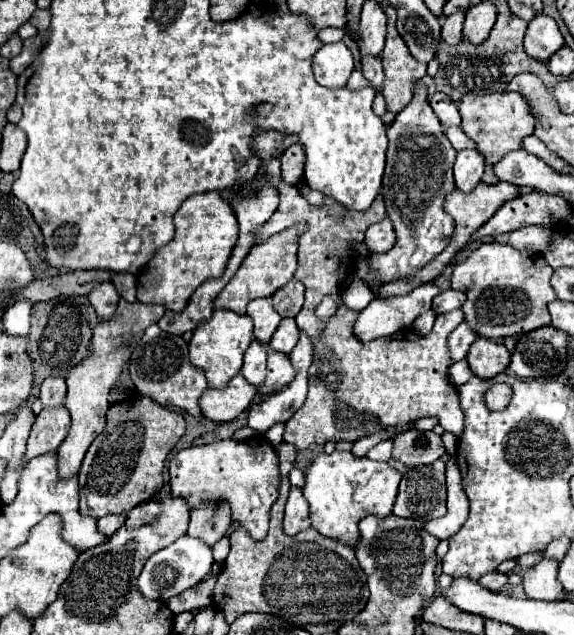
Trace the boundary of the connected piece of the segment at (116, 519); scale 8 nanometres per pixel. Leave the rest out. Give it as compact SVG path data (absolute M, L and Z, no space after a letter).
M121 513L121 515L107 515L107 517L101 517L99 521L97 521L97 531L101 533L101 535L105 535L105 537L111 537L121 525L123 525L123 521L125 521L125 515L127 513Z

